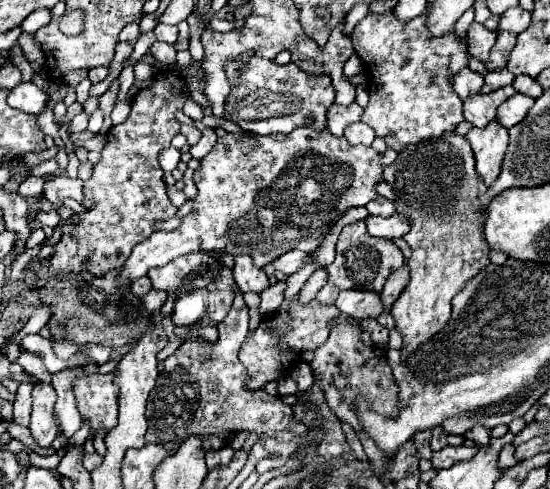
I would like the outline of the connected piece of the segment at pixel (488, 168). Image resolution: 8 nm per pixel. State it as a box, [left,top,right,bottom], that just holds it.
[466,120,508,186]

